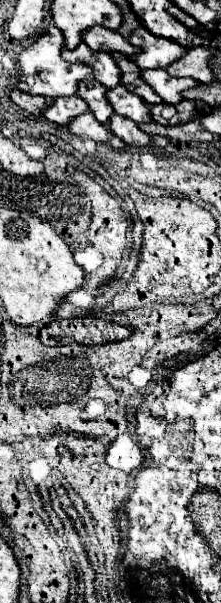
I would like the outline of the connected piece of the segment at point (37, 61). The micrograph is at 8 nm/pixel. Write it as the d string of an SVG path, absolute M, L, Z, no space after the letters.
M50 23L46 31L32 43L28 45L20 55L18 55L18 81L16 89L28 93L28 95L42 95L42 97L66 97L66 95L76 95L76 83L90 77L90 67L86 65L74 65L68 63L60 57L60 51L64 49L64 37L62 31Z

